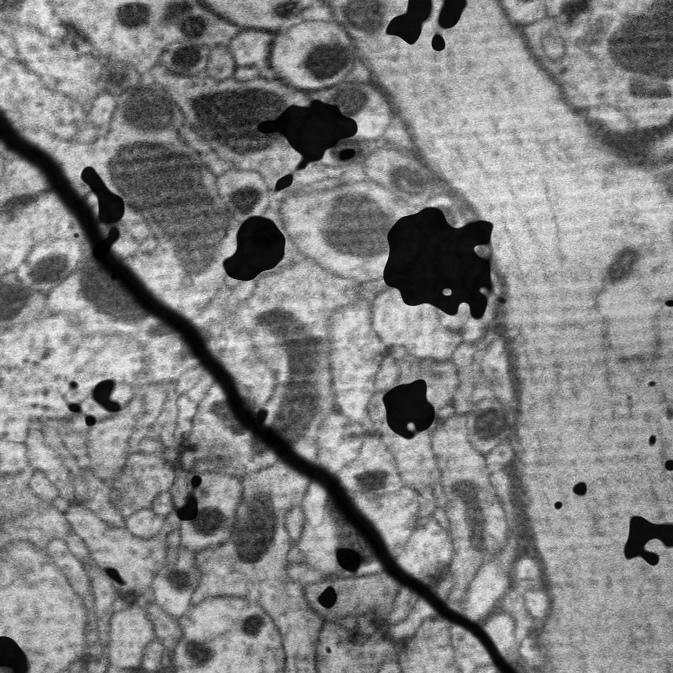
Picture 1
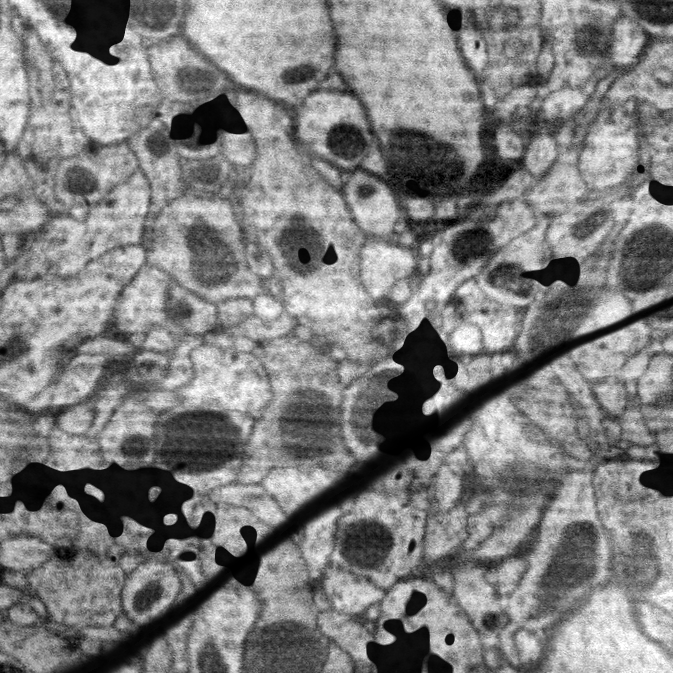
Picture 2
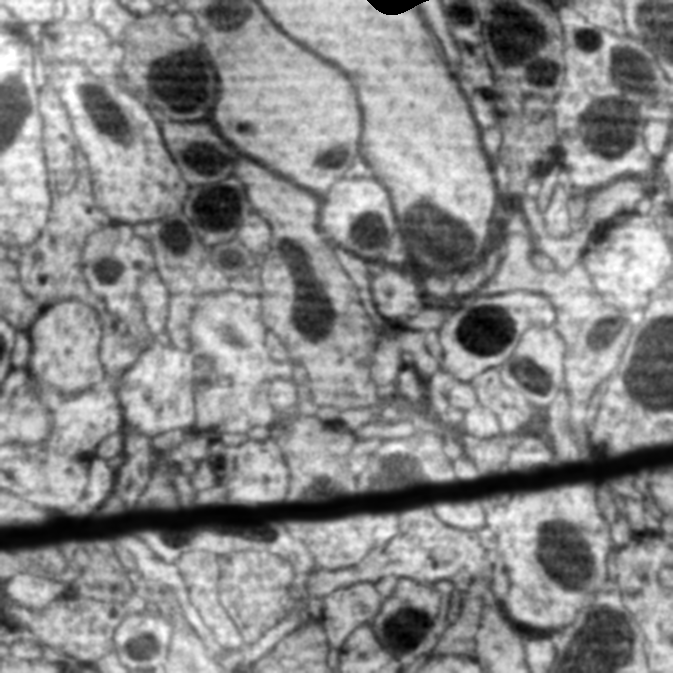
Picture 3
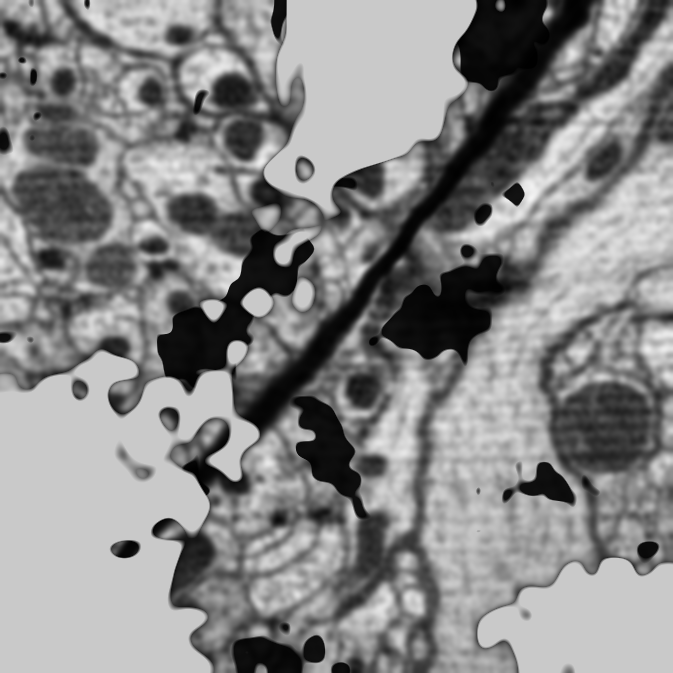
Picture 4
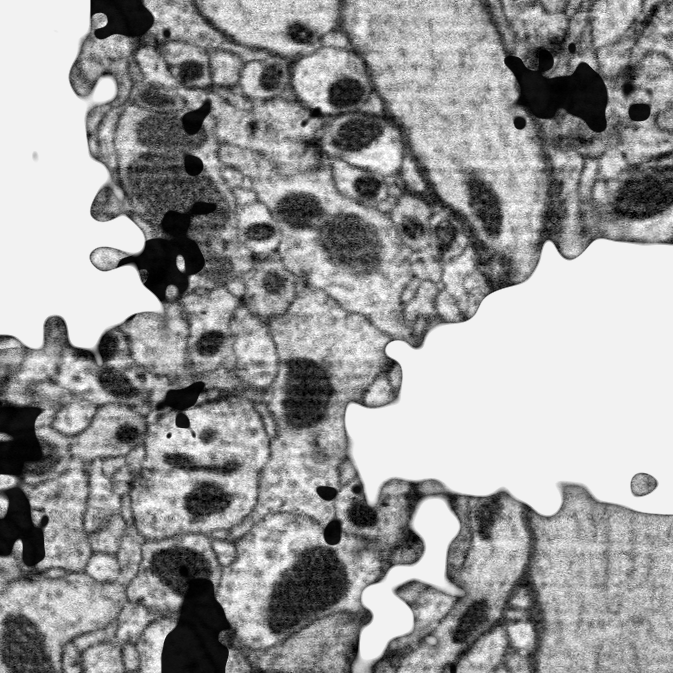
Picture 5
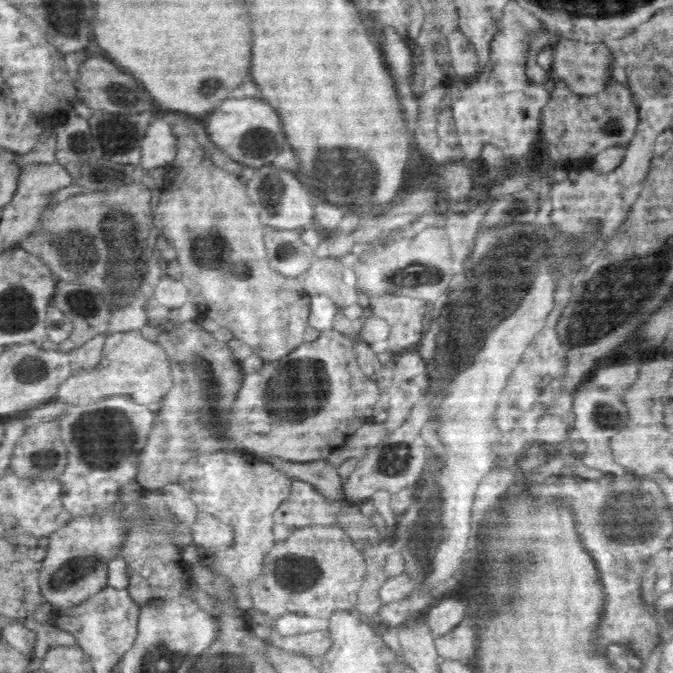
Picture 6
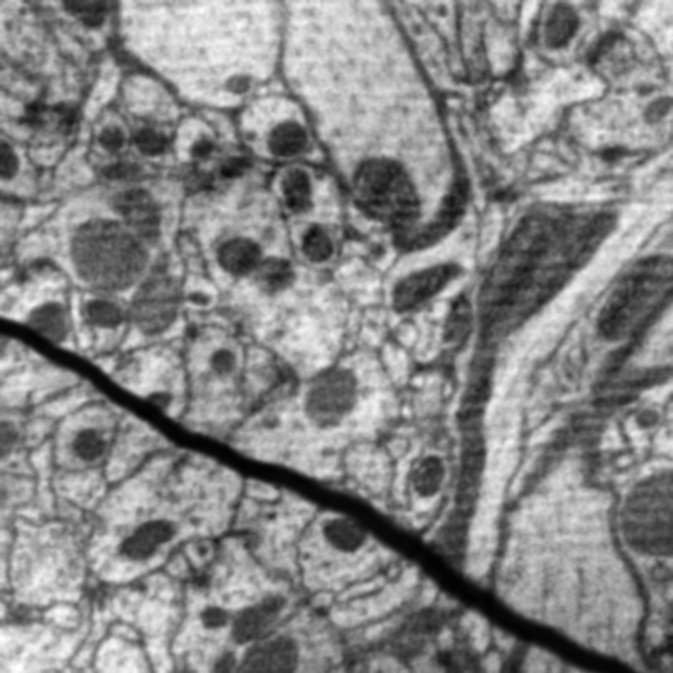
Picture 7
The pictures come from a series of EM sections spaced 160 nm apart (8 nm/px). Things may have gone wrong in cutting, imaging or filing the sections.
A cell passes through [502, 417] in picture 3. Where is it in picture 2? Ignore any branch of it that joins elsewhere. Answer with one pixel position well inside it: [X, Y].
[498, 325]

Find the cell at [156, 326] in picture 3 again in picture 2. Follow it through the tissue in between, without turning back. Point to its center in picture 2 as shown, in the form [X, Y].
[63, 247]

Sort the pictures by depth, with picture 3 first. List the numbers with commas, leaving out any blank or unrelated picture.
3, 2, 6, 7, 4, 5, 1

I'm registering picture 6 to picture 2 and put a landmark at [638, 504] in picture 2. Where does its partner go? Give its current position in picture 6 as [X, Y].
[572, 532]

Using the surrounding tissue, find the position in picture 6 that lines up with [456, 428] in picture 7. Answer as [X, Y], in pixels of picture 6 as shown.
[426, 417]

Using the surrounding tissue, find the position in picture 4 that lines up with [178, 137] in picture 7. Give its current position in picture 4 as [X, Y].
[126, 92]

